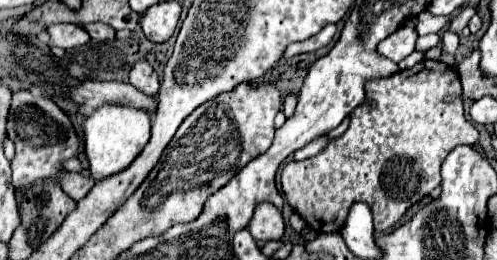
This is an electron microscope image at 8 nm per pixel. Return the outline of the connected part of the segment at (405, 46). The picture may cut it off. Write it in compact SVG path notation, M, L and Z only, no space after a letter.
M401 27L399 31L395 31L391 37L383 39L379 43L379 53L395 63L399 63L401 59L405 59L407 55L413 53L415 49L415 41L417 41L417 31L415 27Z

